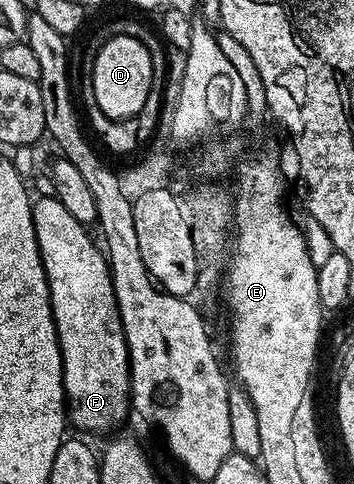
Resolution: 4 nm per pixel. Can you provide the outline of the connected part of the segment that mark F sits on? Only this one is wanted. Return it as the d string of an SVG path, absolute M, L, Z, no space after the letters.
M46 194L46 197L43 200L35 199L33 201L32 207L34 209L34 213L32 214L32 222L34 223L34 229L36 230L36 242L38 243L38 249L40 250L40 254L42 255L42 265L44 266L44 270L46 271L46 281L48 282L48 286L50 287L50 305L52 306L52 314L54 315L54 325L56 326L56 330L58 331L58 345L60 346L60 350L62 351L62 381L64 382L64 390L66 391L66 403L68 405L68 420L71 425L74 424L78 428L83 428L86 432L110 432L113 433L115 430L113 428L118 428L122 423L126 420L126 415L131 415L132 412L132 403L130 401L130 351L128 350L128 346L126 345L126 339L124 338L124 330L122 329L122 319L120 318L120 314L118 313L118 302L116 300L116 294L114 293L114 279L110 277L110 261L106 259L106 253L103 251L101 247L98 248L94 245L94 240L89 236L87 225L81 224L80 222L76 222L76 218L72 218L72 214L68 214L68 210L64 210L64 206L58 200L55 200L53 195Z

